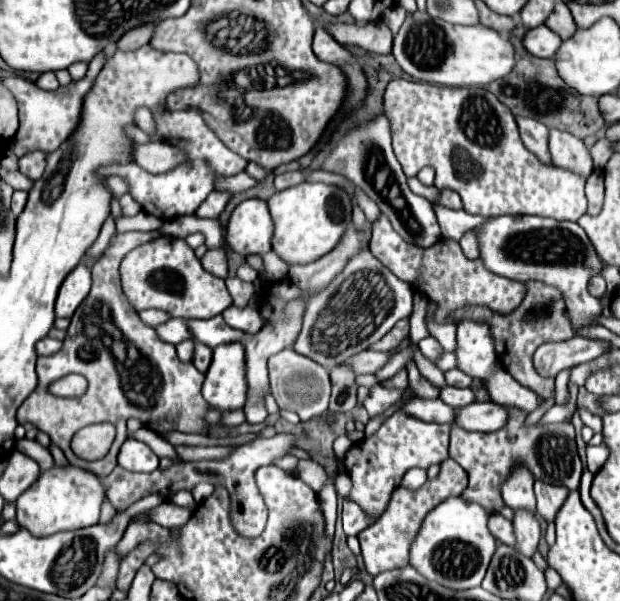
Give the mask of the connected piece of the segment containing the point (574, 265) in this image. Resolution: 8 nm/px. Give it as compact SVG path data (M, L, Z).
M497 216L497 218L489 218L487 222L483 222L481 226L475 228L477 230L477 242L479 242L479 252L481 252L481 260L485 264L485 268L489 268L491 272L511 278L511 280L541 280L545 284L553 284L557 288L561 288L561 292L565 292L565 300L567 300L567 310L569 310L569 318L573 322L575 328L595 328L597 318L603 314L601 304L587 294L587 282L595 276L601 274L603 270L603 260L599 258L599 254L595 252L593 244L589 242L589 238L585 236L585 230L575 224L575 222L559 222L553 218L541 218L541 216Z

